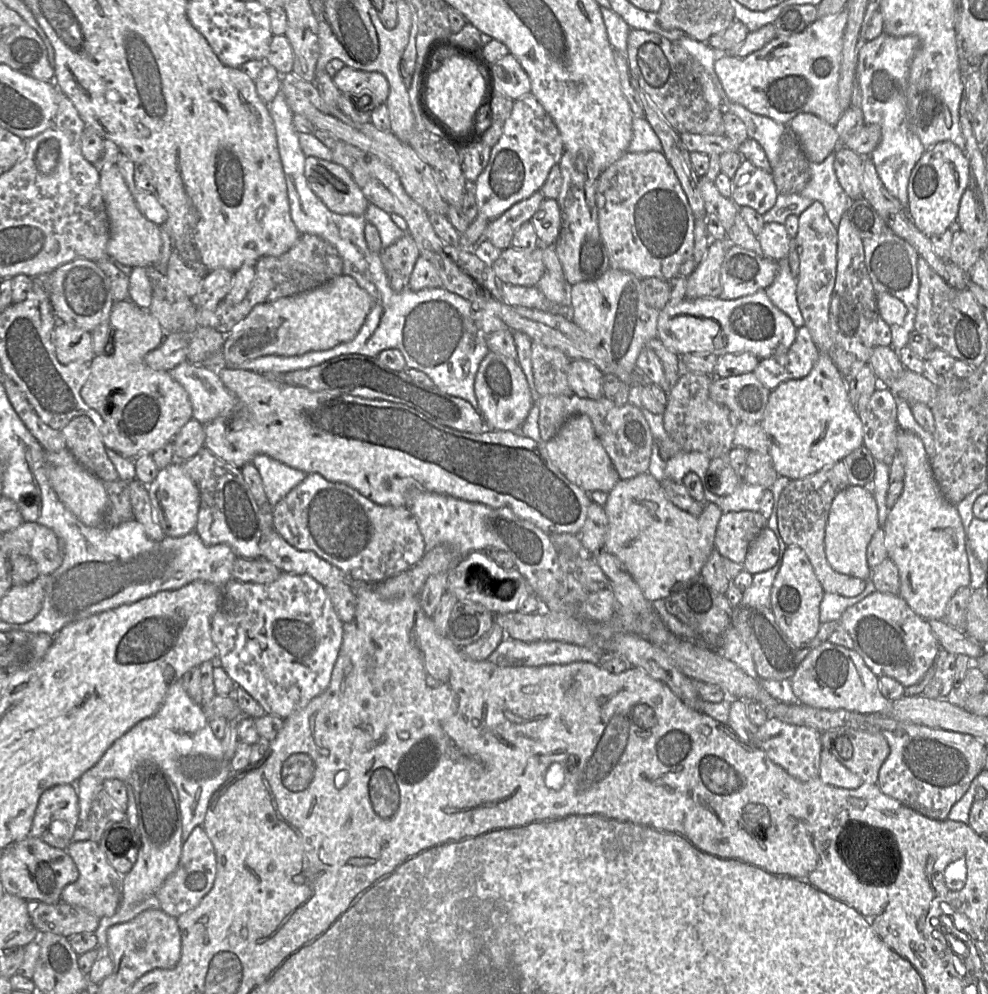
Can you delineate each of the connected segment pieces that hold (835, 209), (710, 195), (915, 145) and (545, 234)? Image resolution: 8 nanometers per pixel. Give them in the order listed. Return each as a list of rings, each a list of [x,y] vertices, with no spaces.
[[[832,152],[821,163],[810,162],[810,180],[800,194],[813,201],[819,201],[837,228],[852,200],[837,179],[834,160],[835,152]]]
[[[706,177],[699,178],[701,194],[704,199],[706,214],[715,215],[726,231],[734,224],[739,207],[731,198],[721,195],[714,182]]]
[[[882,32],[877,38],[866,41],[861,47],[856,67],[856,78],[859,82],[865,124],[877,124],[881,129],[881,141],[870,157],[874,163],[877,174],[887,191],[897,198],[902,207],[908,211],[908,181],[910,174],[925,152],[925,147],[917,135],[907,124],[906,88],[910,72],[910,66],[919,47],[919,39],[916,36],[894,37]]]
[[[544,199],[530,221],[539,238],[539,244],[554,246],[561,229],[561,212],[556,199]]]

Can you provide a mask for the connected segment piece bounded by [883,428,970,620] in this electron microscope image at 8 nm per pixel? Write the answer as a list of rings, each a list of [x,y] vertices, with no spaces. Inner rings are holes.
[[[899,428],[897,454],[900,454],[903,458],[904,486],[901,496],[895,505],[889,509],[883,529],[888,558],[894,562],[899,572],[899,596],[923,619],[945,619],[946,607],[952,596],[958,589],[970,584],[964,527],[956,504],[950,503],[940,491],[932,472],[930,459],[919,436],[911,431]]]

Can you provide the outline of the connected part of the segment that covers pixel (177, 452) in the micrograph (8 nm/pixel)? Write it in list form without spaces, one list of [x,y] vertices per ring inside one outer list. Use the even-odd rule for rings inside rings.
[[[190,419],[172,440],[174,460],[185,462],[191,459],[204,447],[204,442],[204,425]]]

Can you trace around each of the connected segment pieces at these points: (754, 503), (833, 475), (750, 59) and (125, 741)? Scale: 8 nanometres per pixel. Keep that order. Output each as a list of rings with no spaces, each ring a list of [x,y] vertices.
[[[742,481],[736,490],[728,496],[714,495],[705,483],[705,502],[711,500],[718,503],[721,510],[727,509],[729,512],[753,511],[759,512],[760,502],[765,488],[760,485],[752,485]]]
[[[838,461],[805,478],[790,480],[780,494],[777,507],[778,528],[785,544],[799,546],[805,551],[826,593],[844,597],[854,597],[862,593],[866,581],[832,569],[826,559],[824,538],[832,502],[849,485],[846,466],[843,461]]]
[[[846,2],[846,6],[834,16],[817,19],[800,33],[776,36],[764,47],[746,57],[719,54],[714,63],[714,70],[728,100],[742,105],[754,114],[769,117],[787,126],[799,113],[811,113],[826,123],[835,125],[845,111],[838,102],[838,81],[847,19],[848,5]]]
[[[180,680],[170,685],[161,707],[154,715],[141,720],[114,741],[100,760],[77,780],[79,815],[72,842],[90,840],[88,819],[91,804],[107,779],[118,779],[125,783],[128,798],[125,814],[127,822],[136,829],[137,810],[129,778],[143,762],[157,764],[175,785],[184,843],[195,827],[202,826],[212,795],[231,776],[232,769],[224,755],[222,742],[213,734],[201,705],[192,700]]]

